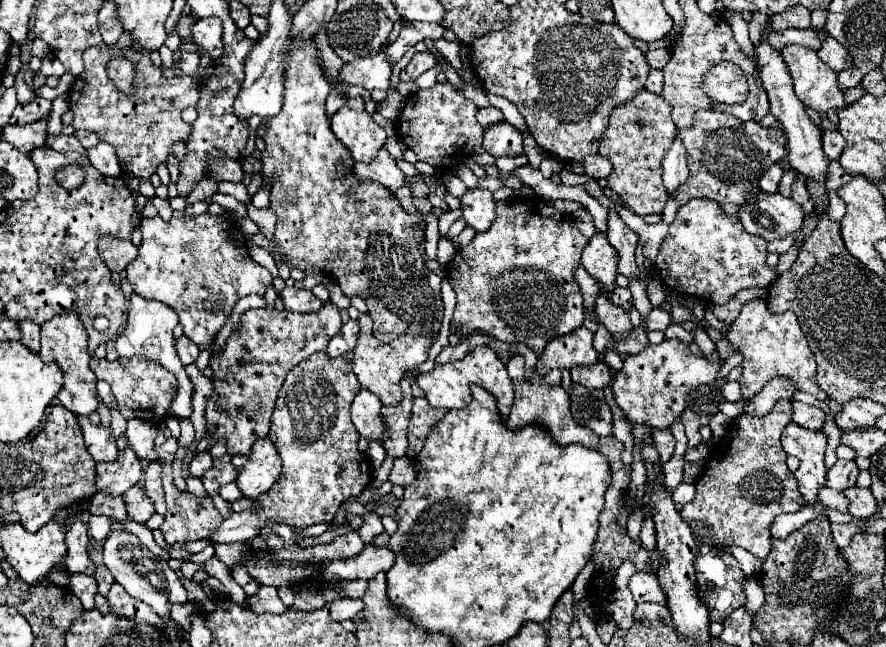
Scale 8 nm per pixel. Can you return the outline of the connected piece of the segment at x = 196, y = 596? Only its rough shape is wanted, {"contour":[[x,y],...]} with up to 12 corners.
{"contour":[[180,570],[179,578],[189,601],[203,604],[204,610],[215,610],[213,601],[207,598],[201,584],[187,580]]}

